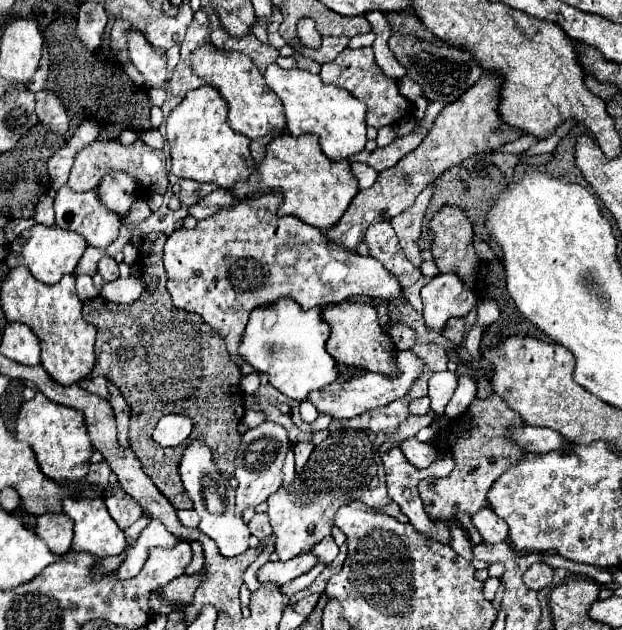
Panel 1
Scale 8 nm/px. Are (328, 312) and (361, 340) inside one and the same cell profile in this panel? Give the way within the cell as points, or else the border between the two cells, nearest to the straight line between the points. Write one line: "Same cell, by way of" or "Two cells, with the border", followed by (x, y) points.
Same cell, by way of (347, 321)

